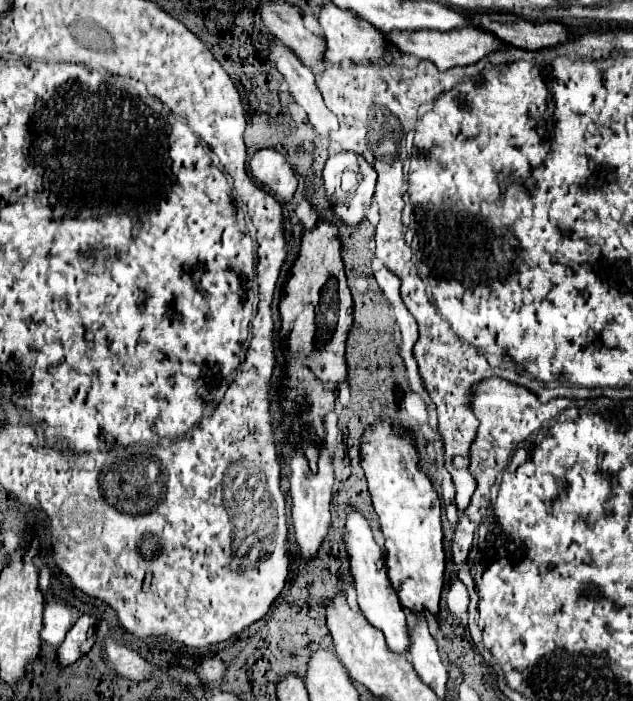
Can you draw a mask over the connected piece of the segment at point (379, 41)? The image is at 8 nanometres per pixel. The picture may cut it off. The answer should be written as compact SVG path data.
M322 4L318 22L324 30L324 42L326 42L324 56L332 62L340 62L344 58L348 58L352 62L374 62L374 60L380 60L388 48L384 36L376 28L368 26L368 22L366 24L360 22L360 18L356 18L356 14L352 14L352 10L344 10L334 4Z

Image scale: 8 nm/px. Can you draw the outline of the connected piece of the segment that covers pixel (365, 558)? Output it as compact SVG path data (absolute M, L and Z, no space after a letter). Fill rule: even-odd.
M354 508L346 510L346 534L344 534L342 540L344 540L344 546L346 546L348 560L350 560L350 574L354 578L354 588L356 588L356 594L358 594L360 610L364 612L368 622L372 622L372 626L376 626L384 632L386 642L392 650L396 650L398 654L406 654L408 652L406 616L402 612L398 594L390 584L382 550L372 538L372 530L368 526L368 520Z

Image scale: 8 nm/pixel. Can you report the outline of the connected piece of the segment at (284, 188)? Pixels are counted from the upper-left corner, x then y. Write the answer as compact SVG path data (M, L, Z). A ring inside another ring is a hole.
M272 148L258 150L250 160L250 172L254 180L268 188L274 196L278 196L284 202L292 200L298 180L294 176L292 166L280 152Z

